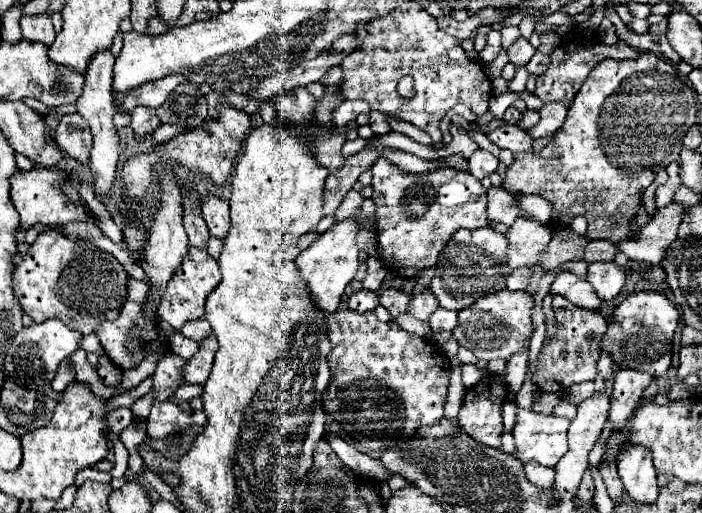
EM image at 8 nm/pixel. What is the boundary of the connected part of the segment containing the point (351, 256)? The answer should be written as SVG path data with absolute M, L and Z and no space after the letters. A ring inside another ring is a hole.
M348 219L344 223L338 223L330 231L326 231L324 235L320 235L312 247L304 249L296 257L296 267L300 271L300 279L306 285L308 295L318 311L334 313L340 305L340 299L344 295L346 285L354 279L354 275L358 271L360 249L356 245L356 229L358 229L356 219Z

